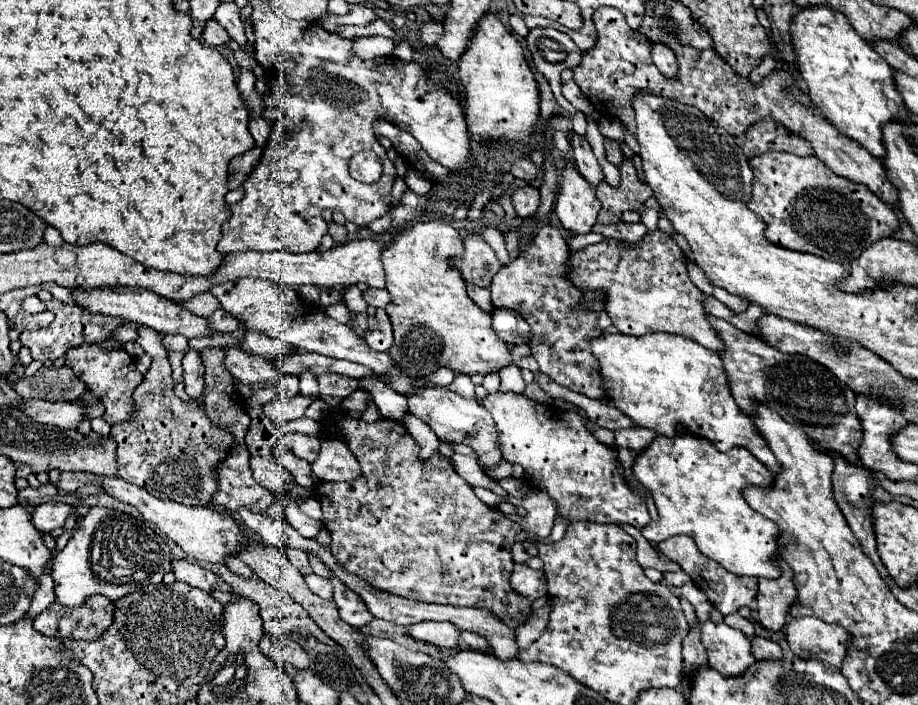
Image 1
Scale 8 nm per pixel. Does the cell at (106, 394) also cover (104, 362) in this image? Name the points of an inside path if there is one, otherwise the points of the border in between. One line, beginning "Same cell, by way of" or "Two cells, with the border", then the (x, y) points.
Same cell, by way of (98, 365)

